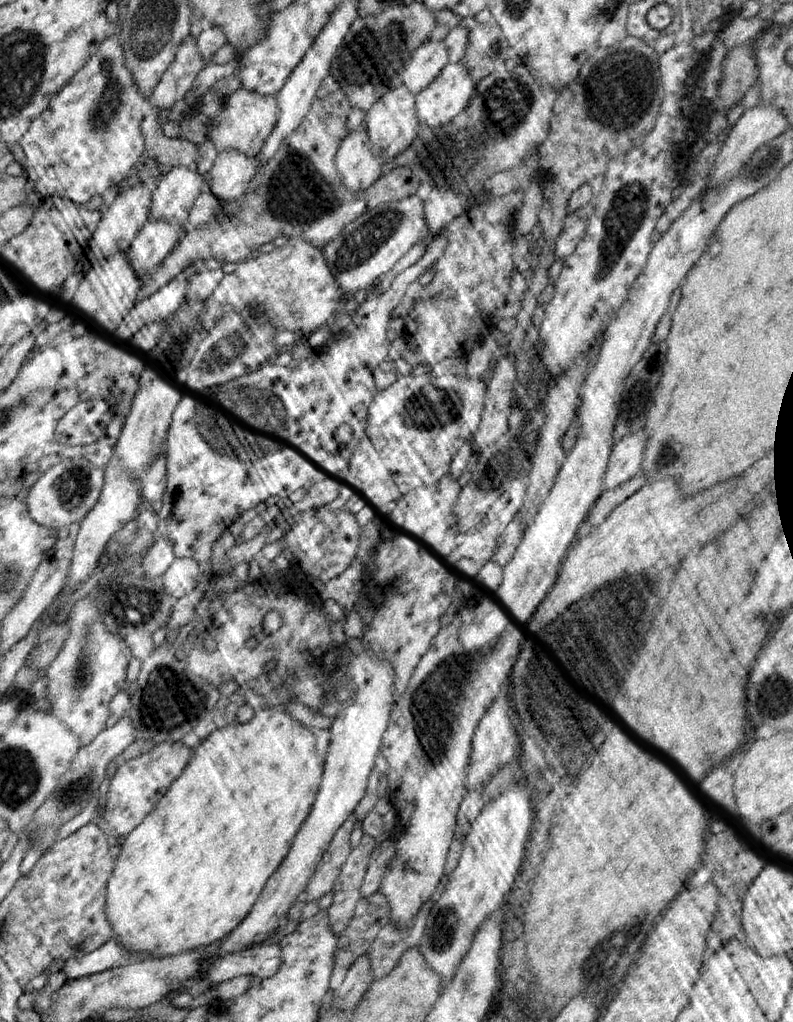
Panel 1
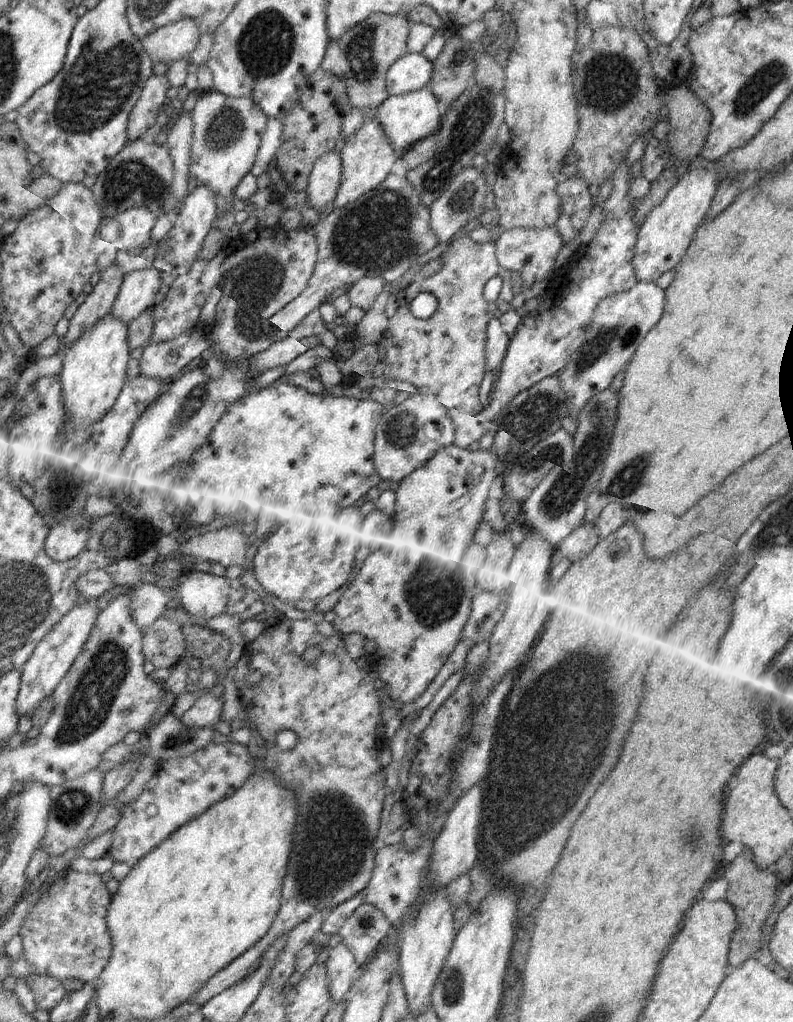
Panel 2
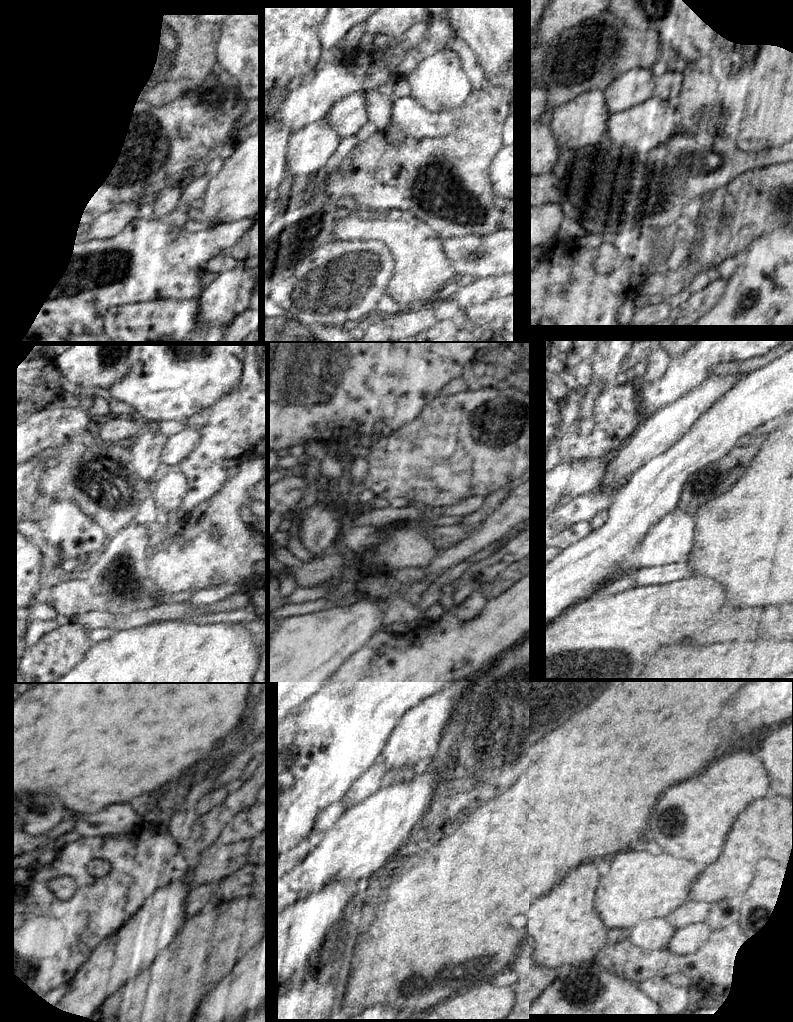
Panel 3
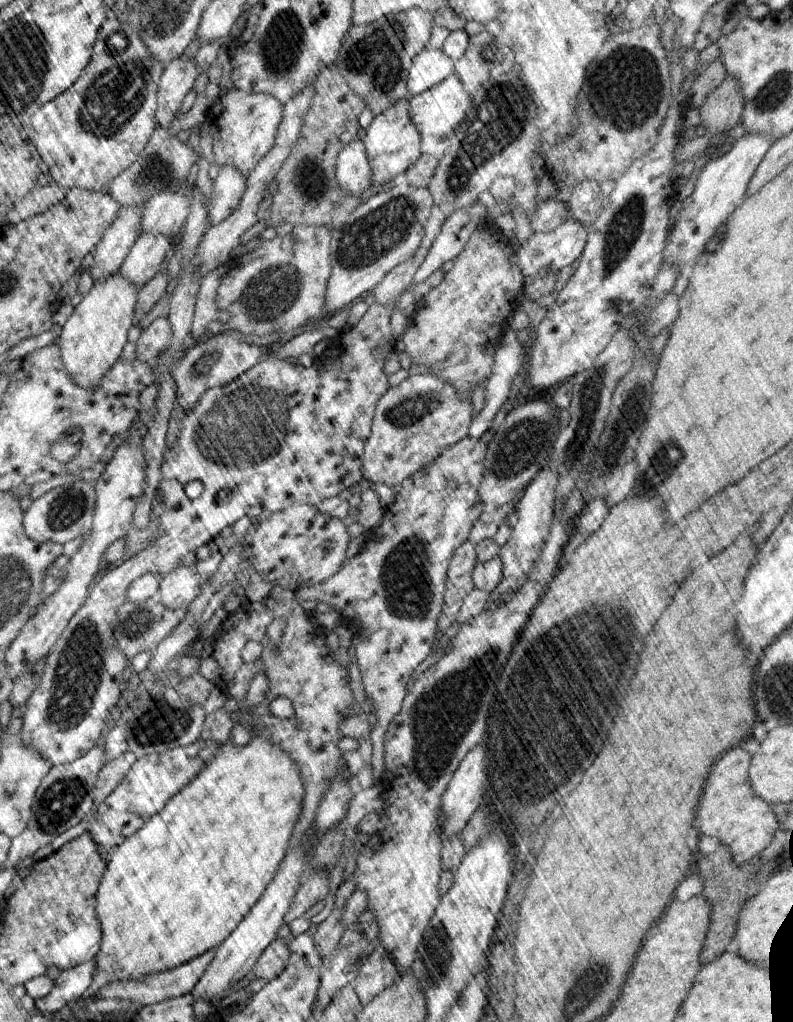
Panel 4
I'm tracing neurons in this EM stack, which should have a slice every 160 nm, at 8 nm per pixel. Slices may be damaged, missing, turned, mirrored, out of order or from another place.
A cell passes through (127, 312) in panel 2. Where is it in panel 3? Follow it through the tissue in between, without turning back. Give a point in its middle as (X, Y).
(309, 149)

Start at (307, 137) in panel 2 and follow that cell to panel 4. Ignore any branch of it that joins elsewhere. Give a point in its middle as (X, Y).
(307, 195)

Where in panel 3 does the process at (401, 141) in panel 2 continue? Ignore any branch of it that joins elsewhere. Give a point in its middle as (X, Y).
(637, 131)

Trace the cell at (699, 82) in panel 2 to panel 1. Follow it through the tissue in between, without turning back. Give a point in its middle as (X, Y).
(792, 93)

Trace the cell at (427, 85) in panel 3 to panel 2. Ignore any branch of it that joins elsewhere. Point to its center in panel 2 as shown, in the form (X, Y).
(227, 132)

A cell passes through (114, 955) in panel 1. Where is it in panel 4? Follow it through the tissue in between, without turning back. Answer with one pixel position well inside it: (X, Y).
(73, 983)

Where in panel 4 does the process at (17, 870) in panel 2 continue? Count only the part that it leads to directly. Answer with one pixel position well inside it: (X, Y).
(17, 772)

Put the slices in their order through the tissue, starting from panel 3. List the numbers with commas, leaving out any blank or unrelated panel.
3, 1, 4, 2

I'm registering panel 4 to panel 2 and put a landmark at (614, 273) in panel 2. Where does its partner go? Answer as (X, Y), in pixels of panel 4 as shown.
(634, 282)

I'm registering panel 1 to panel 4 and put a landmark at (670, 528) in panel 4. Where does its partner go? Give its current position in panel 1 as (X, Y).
(663, 537)

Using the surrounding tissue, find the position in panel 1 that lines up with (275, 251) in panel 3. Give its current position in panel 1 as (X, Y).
(175, 329)

